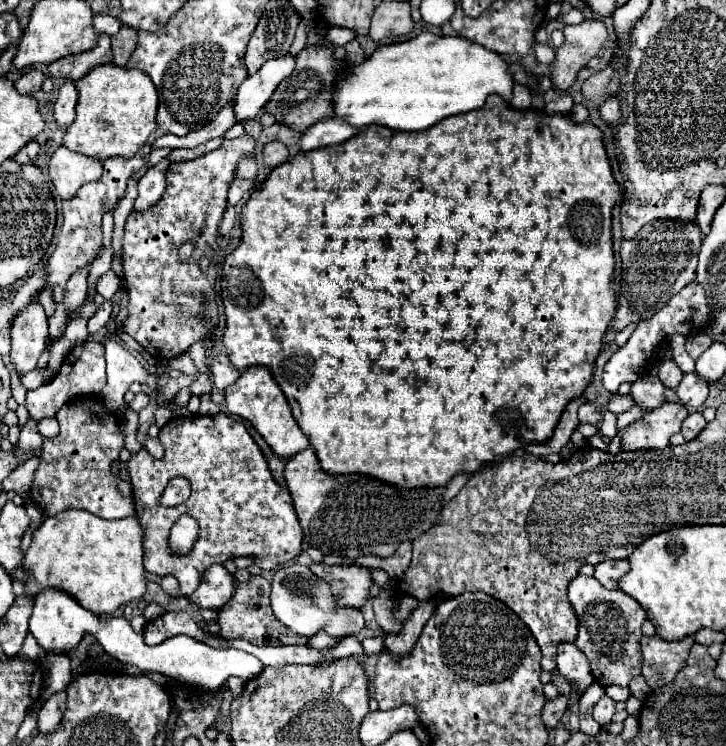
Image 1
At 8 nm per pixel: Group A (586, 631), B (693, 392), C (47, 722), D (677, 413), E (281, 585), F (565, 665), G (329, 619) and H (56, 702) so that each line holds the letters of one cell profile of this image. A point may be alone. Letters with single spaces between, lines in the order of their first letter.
A
B
C H
D
E G
F

